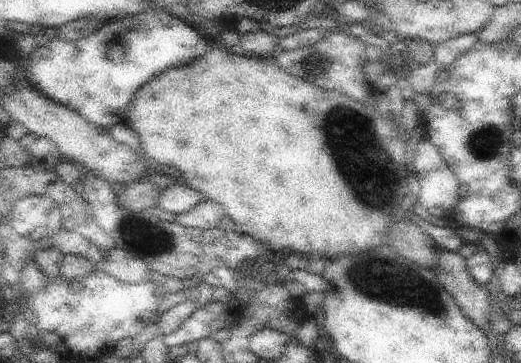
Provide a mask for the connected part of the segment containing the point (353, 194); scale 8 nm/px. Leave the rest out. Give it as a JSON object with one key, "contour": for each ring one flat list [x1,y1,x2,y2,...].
{"contour":[[214,47,208,53,192,59,190,65,180,65,176,69,166,69,152,81,148,81,138,93,134,93,134,99,130,101,126,109,126,123,138,139,140,139,141,153,152,161,165,166,178,169,181,175,180,181,192,187,205,198,222,205,227,217,231,218,238,231,254,238,275,253,288,251,298,251,306,253,312,260,321,259,327,263,346,257,346,255,358,255,370,249,378,249,380,245,390,245,390,227,406,218,405,206,414,195,414,182,412,181,412,169,406,158,407,140,410,134,402,129,399,123,394,127,394,118,391,113,382,115,378,109,379,103,374,107,368,107,350,95,345,95,340,91,326,91,311,81,300,79,288,71,284,71,278,63,270,57,247,56,243,52,235,49]]}

